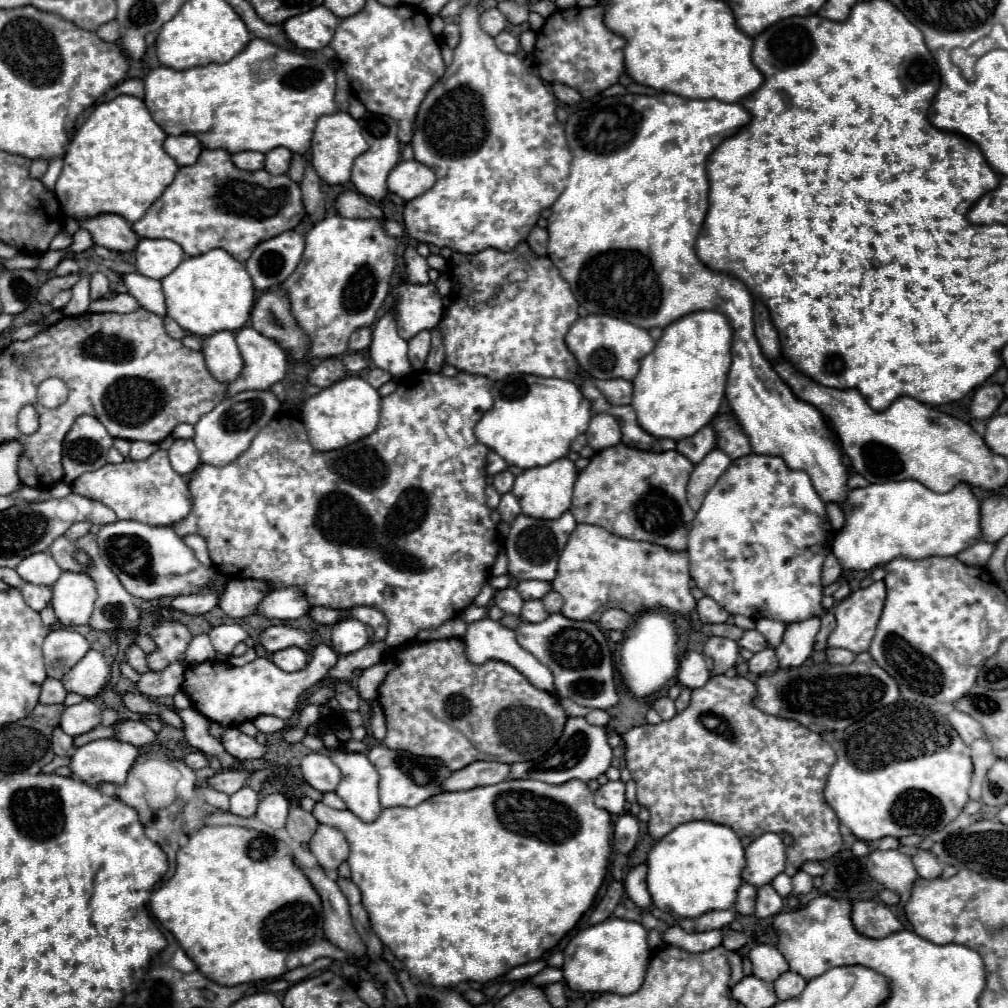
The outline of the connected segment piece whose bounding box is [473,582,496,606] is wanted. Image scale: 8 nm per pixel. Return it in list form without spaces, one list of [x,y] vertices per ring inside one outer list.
[[[486,582],[473,604],[476,606],[488,606],[491,603],[495,592],[496,591],[491,588],[489,582]]]

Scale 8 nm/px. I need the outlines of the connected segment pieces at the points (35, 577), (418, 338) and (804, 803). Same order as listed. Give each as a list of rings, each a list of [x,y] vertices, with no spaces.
[[[50,551],[36,552],[34,556],[28,556],[26,560],[22,560],[22,564],[18,564],[16,572],[30,584],[44,584],[44,586],[52,586],[58,576],[62,574],[60,566],[56,564],[56,560],[50,556]]]
[[[422,330],[412,340],[408,340],[408,358],[416,372],[424,370],[428,352],[430,352],[430,330]]]
[[[724,674],[712,676],[702,688],[692,690],[688,708],[672,720],[656,726],[636,726],[624,734],[626,766],[638,784],[638,804],[650,810],[648,830],[654,840],[660,840],[676,826],[692,820],[728,826],[740,838],[758,838],[766,832],[790,832],[794,846],[786,852],[786,874],[794,876],[806,860],[828,860],[842,848],[838,816],[824,802],[824,786],[828,772],[836,762],[836,752],[820,734],[802,728],[802,724],[758,712],[752,698],[754,684],[748,678],[728,678]]]

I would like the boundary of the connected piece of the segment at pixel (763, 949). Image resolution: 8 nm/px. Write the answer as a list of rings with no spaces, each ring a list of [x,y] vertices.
[[[758,944],[750,950],[750,962],[754,966],[754,976],[766,982],[774,982],[780,974],[788,972],[788,962],[776,946]]]

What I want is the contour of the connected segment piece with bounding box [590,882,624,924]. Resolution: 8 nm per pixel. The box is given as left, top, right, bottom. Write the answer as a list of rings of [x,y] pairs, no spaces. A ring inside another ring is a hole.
[[[612,882],[612,884],[608,886],[606,896],[598,902],[598,906],[594,908],[594,912],[590,914],[590,924],[598,924],[598,922],[610,918],[612,912],[614,912],[614,908],[620,904],[622,896],[624,896],[624,886],[622,886],[622,882]]]

